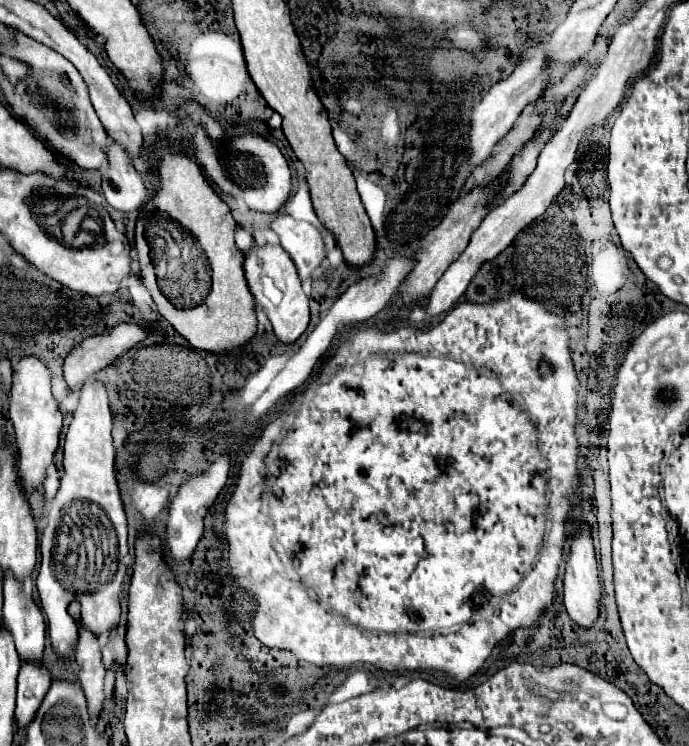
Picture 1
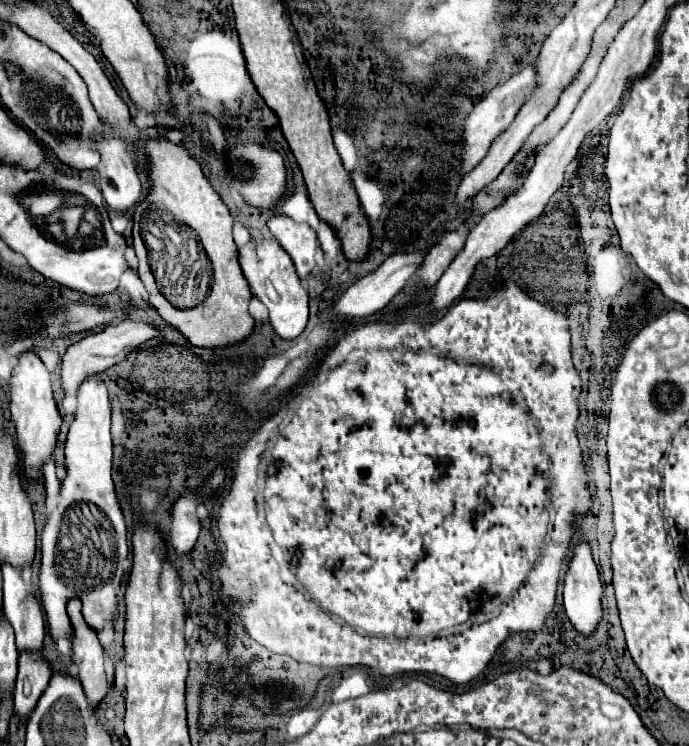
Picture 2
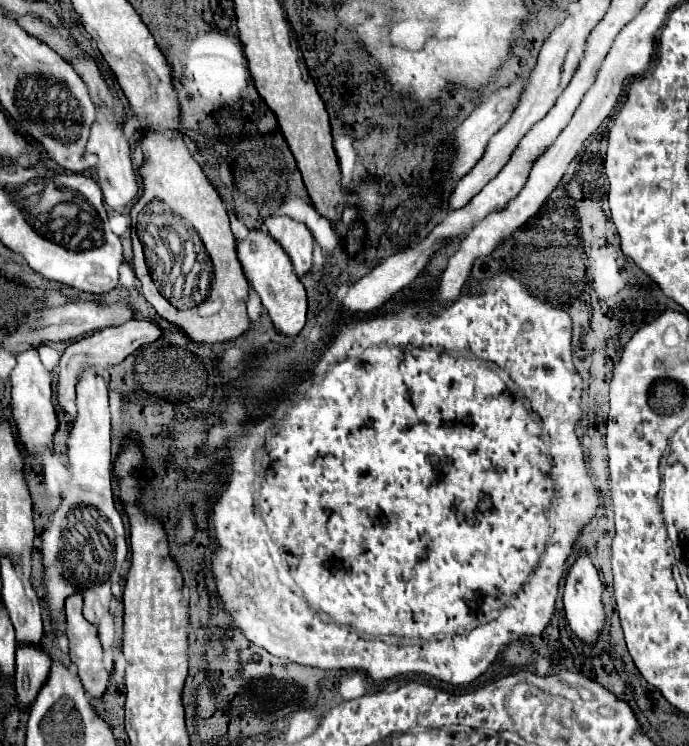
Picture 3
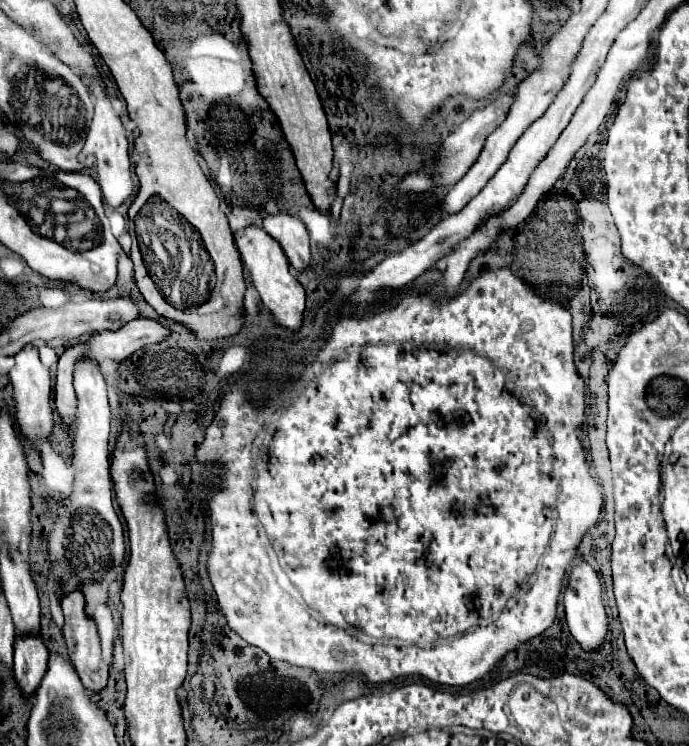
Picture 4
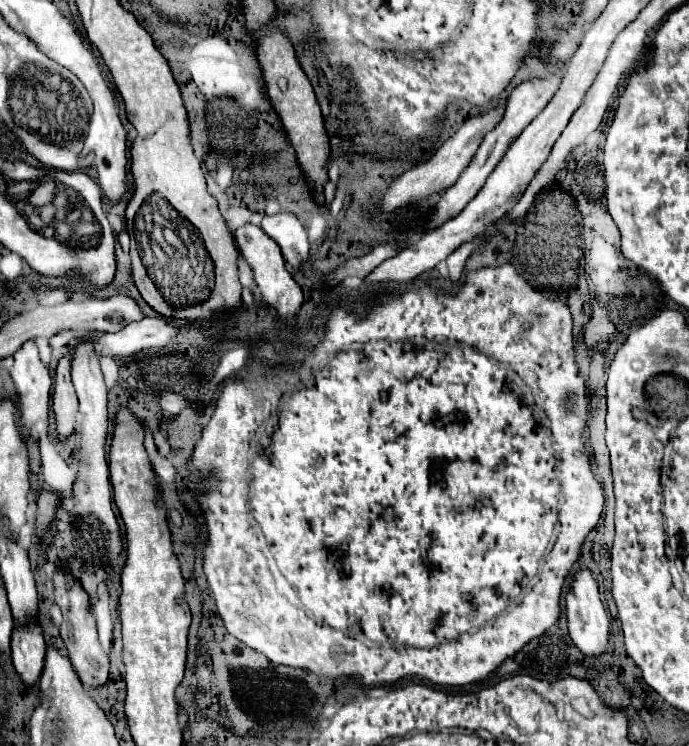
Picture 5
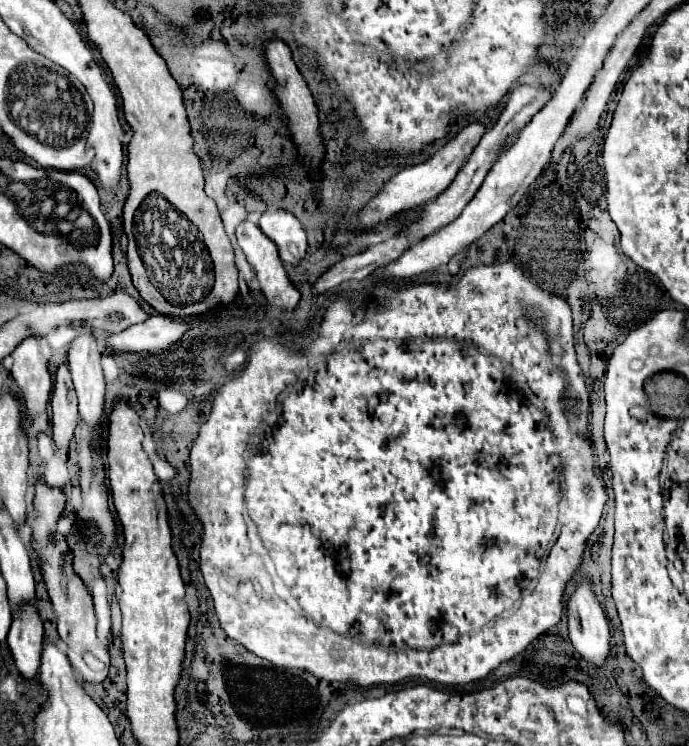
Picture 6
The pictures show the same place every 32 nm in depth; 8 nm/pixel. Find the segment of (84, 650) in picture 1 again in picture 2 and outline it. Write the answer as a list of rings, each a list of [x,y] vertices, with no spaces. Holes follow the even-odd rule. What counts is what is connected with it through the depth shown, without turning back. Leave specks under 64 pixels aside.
[[[70,598],[66,612],[72,624],[72,662],[78,666],[78,678],[84,686],[92,708],[106,696],[106,672],[104,672],[104,650],[96,638],[92,626],[82,618],[80,598]]]

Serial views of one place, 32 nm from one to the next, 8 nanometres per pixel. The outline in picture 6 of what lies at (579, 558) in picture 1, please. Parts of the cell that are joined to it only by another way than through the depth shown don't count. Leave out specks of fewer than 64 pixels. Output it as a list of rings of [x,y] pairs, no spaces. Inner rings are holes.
[[[584,578],[578,584],[578,590],[568,600],[568,628],[570,628],[570,642],[576,648],[576,652],[588,662],[592,668],[604,668],[606,658],[610,654],[610,630],[608,630],[608,618],[604,610],[600,608],[600,602],[596,600],[592,592],[592,584],[588,578]]]

